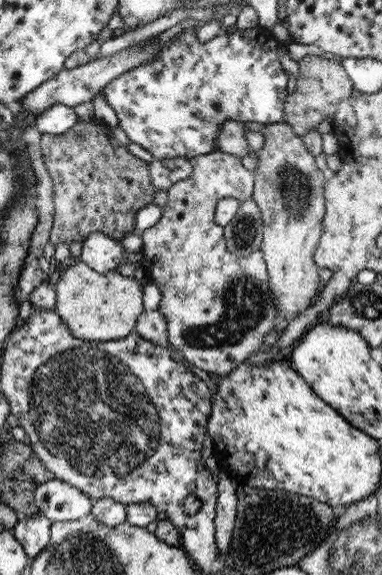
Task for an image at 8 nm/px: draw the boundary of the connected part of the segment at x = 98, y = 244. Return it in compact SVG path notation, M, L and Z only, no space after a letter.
M95 231L84 240L83 253L79 259L94 271L105 274L115 271L119 265L131 264L137 267L142 264L141 258L141 253L127 253L117 240L106 233Z

